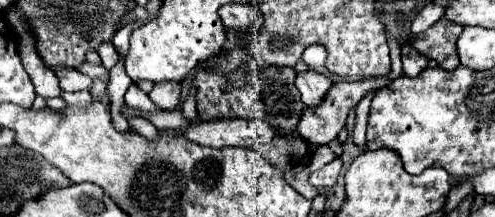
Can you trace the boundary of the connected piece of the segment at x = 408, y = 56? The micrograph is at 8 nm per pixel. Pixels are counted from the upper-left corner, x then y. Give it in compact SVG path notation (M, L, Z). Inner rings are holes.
M403 44L401 60L403 60L403 74L405 76L417 76L429 64L429 60L425 56L421 56L421 52L417 52L409 44Z

